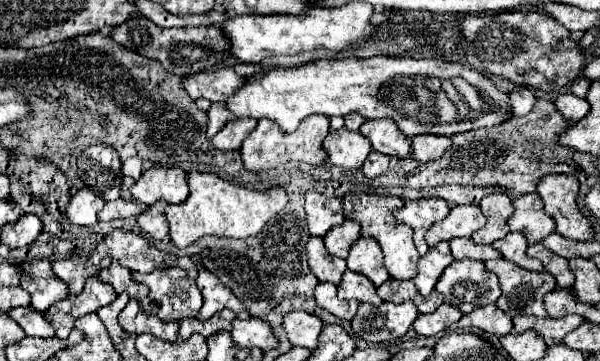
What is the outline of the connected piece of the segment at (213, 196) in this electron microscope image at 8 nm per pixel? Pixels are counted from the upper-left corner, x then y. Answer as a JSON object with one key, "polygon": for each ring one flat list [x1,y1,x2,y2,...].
{"polygon":[[192,170,188,174,188,186,190,186,190,196,180,204,174,206,168,204,164,210,164,216,170,226,170,238,178,248,186,248,206,234,228,236,228,238,254,236,272,218,272,208,284,208,288,202,288,196,280,186,274,186,266,192,248,190,228,180,222,180,212,172]]}

